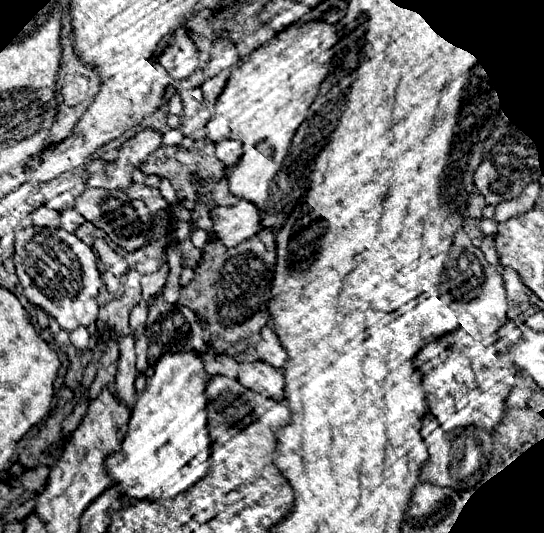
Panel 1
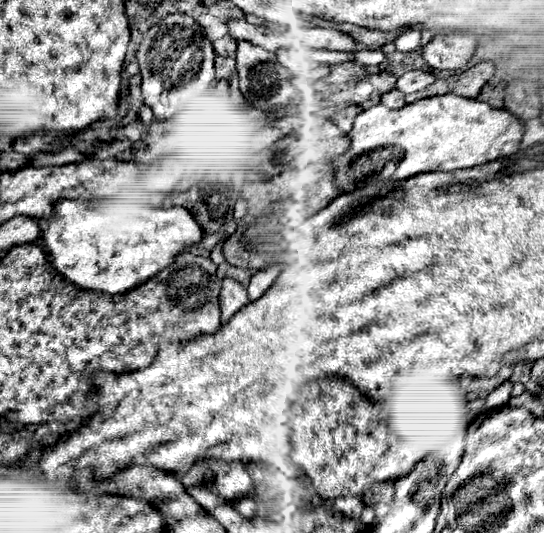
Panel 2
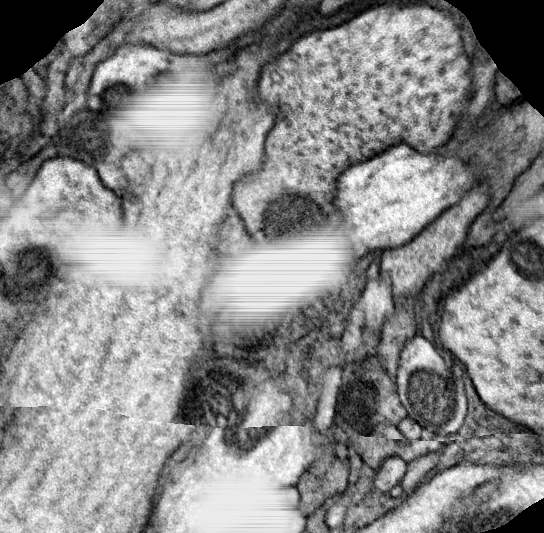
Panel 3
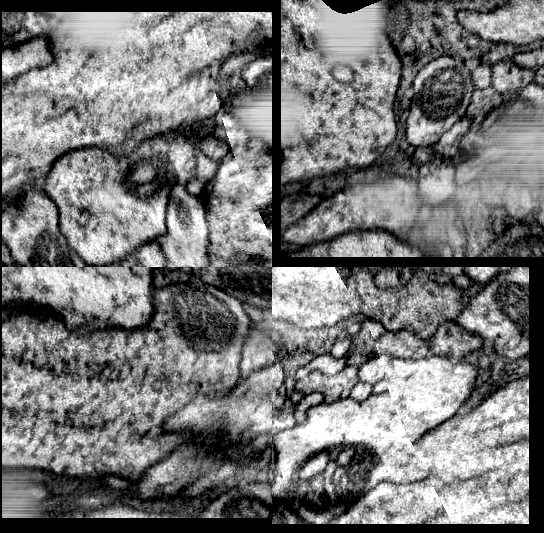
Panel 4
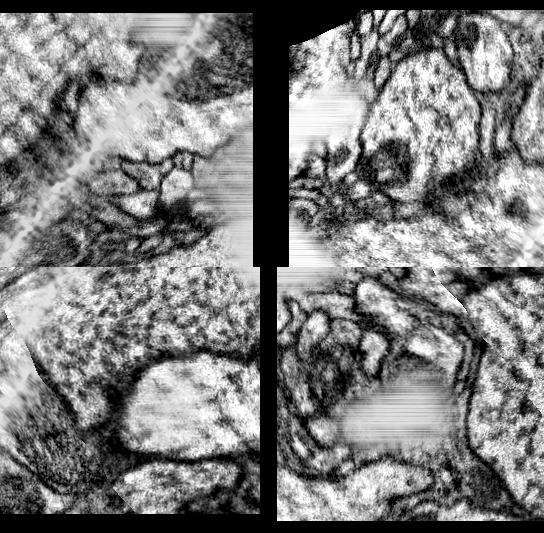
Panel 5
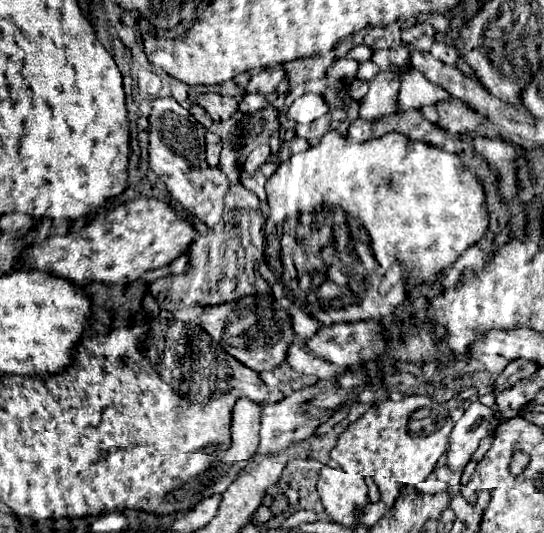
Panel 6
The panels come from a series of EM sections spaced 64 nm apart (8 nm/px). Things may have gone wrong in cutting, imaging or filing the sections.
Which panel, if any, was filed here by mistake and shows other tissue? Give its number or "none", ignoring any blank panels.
none

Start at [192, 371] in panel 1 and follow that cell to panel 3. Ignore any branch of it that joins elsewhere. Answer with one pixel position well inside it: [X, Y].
[384, 200]

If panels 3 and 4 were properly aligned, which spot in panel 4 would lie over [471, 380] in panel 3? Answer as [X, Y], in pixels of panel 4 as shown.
[395, 93]

